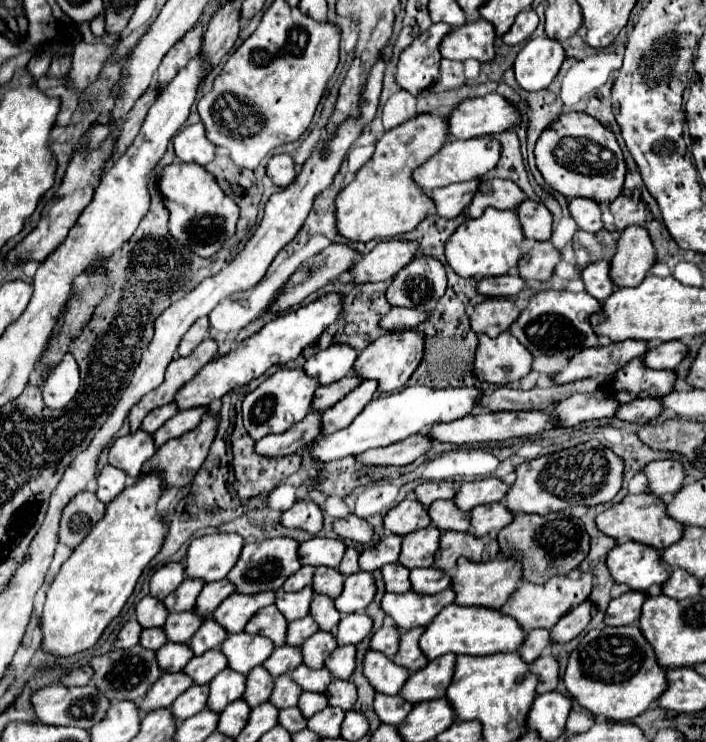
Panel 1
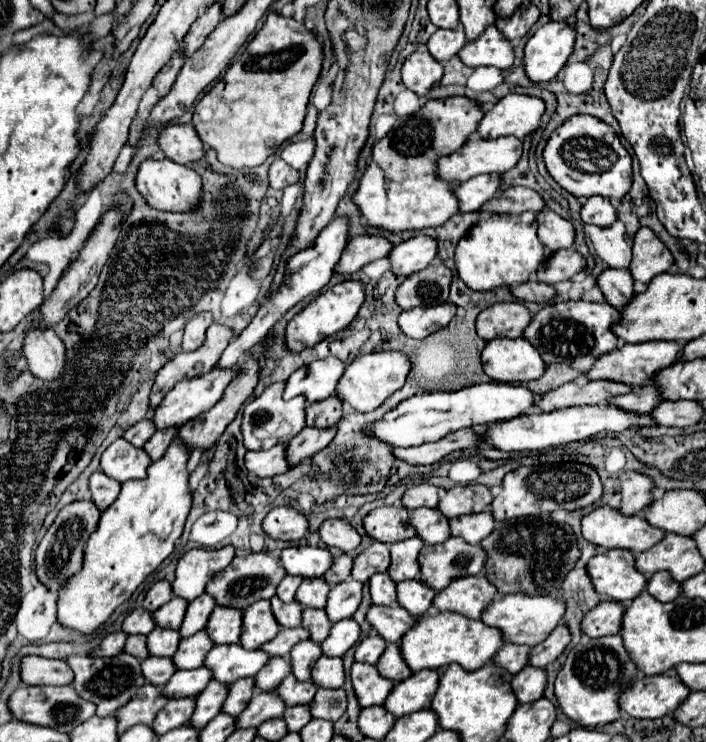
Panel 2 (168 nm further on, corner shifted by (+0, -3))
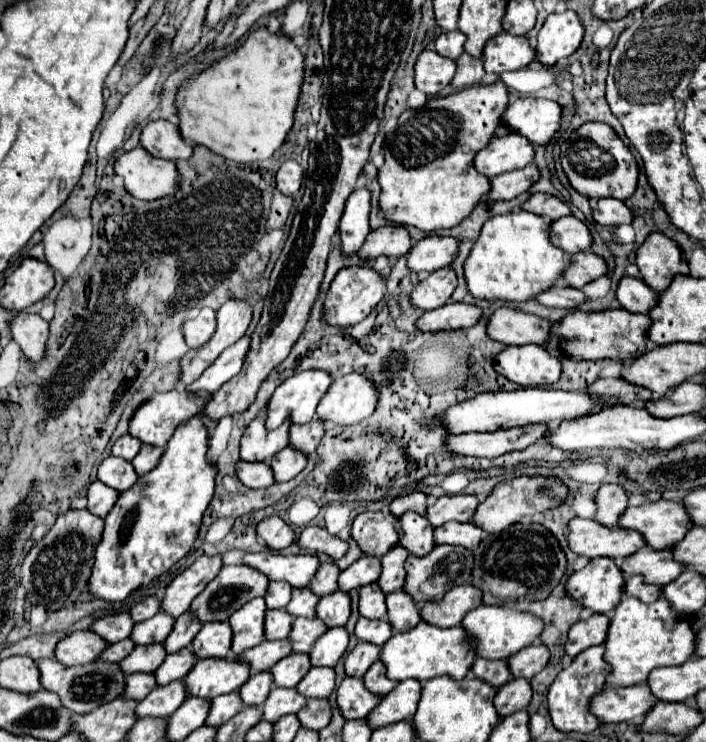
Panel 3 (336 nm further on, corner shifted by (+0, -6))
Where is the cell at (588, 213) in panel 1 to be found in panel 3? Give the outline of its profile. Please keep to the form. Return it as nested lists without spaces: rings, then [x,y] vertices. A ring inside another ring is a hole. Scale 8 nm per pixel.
[[[608,197],[596,201],[592,209],[592,217],[600,225],[620,225],[632,221],[632,211],[628,211],[628,207],[622,201]]]

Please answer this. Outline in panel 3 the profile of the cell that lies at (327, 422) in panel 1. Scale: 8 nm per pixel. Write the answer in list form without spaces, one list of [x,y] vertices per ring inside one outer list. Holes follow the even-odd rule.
[[[286,447],[284,451],[278,451],[270,461],[276,481],[294,479],[306,467],[306,463],[308,463],[308,457],[294,447]]]

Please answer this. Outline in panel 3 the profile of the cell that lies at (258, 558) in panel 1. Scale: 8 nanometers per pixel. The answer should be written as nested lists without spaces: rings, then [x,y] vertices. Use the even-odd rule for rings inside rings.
[[[228,565],[228,567],[222,567],[220,573],[206,585],[206,589],[192,601],[190,609],[196,613],[196,617],[202,623],[206,623],[206,621],[226,621],[234,611],[238,611],[250,599],[264,597],[266,589],[268,589],[268,583],[270,583],[270,579],[254,567]]]

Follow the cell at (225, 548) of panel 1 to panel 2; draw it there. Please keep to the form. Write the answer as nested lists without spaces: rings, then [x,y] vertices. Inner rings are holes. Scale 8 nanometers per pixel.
[[[224,546],[220,550],[194,548],[186,552],[176,566],[176,580],[172,584],[172,592],[178,598],[192,602],[204,592],[206,582],[222,572],[234,558],[234,546]]]

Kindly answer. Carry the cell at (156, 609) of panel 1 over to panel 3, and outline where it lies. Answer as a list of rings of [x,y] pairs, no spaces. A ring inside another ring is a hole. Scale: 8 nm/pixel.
[[[130,613],[104,617],[92,625],[92,631],[104,637],[108,643],[118,643],[122,639],[128,639],[132,635],[132,629],[134,629],[134,621],[130,619]]]

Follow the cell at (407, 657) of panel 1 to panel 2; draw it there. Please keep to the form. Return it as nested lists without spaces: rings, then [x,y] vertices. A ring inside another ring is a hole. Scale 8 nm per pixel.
[[[386,644],[386,650],[380,656],[376,668],[378,668],[380,676],[384,676],[384,678],[388,678],[392,682],[400,682],[400,680],[404,680],[404,678],[408,678],[412,674],[410,668],[406,666],[406,662],[402,660],[398,644]]]

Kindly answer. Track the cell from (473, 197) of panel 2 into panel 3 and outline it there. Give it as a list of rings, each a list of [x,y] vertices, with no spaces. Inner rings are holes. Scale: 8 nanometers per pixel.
[[[528,165],[518,171],[502,173],[490,179],[490,191],[484,197],[484,203],[502,201],[502,199],[514,199],[530,189],[530,185],[540,177],[538,169],[534,165]]]

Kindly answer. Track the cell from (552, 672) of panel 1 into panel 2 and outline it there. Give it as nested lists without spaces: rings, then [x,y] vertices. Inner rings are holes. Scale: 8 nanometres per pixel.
[[[526,666],[512,678],[512,692],[520,704],[536,702],[546,688],[546,672],[542,668]]]

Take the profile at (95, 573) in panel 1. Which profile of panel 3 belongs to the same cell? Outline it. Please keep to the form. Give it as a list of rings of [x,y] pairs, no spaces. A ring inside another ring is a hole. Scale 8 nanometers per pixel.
[[[192,417],[190,421],[182,423],[168,441],[160,465],[152,469],[148,475],[142,475],[134,487],[120,493],[116,505],[104,519],[106,521],[104,535],[94,553],[96,561],[92,567],[92,575],[88,579],[88,593],[94,599],[124,601],[132,591],[146,587],[154,577],[168,571],[180,557],[184,557],[192,549],[202,515],[214,493],[216,467],[212,467],[206,461],[206,449],[208,449],[206,427],[202,425],[200,417]]]

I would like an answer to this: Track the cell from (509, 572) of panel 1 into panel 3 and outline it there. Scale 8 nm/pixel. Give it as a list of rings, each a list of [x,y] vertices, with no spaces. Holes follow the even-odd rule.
[[[474,585],[452,587],[442,601],[424,603],[422,619],[436,627],[458,627],[468,611],[482,605],[482,591]]]

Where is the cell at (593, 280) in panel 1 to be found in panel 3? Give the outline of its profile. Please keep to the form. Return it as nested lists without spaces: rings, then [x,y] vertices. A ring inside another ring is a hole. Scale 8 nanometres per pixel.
[[[622,277],[616,289],[616,299],[630,313],[648,313],[656,305],[656,293],[636,277]]]

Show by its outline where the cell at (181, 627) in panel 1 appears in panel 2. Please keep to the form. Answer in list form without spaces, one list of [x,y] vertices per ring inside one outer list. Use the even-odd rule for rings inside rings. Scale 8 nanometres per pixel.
[[[154,628],[148,636],[148,654],[150,656],[164,656],[172,658],[176,648],[180,644],[180,634],[178,630],[164,630],[164,628]]]

